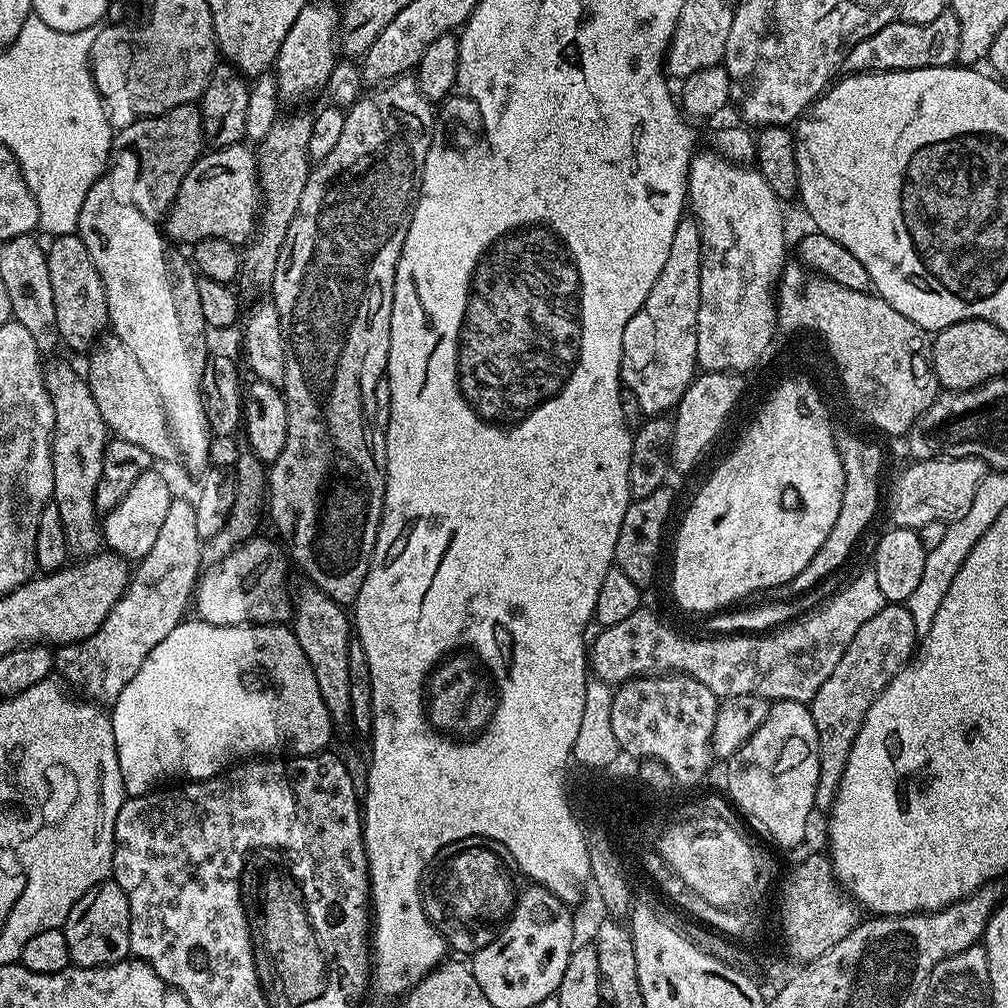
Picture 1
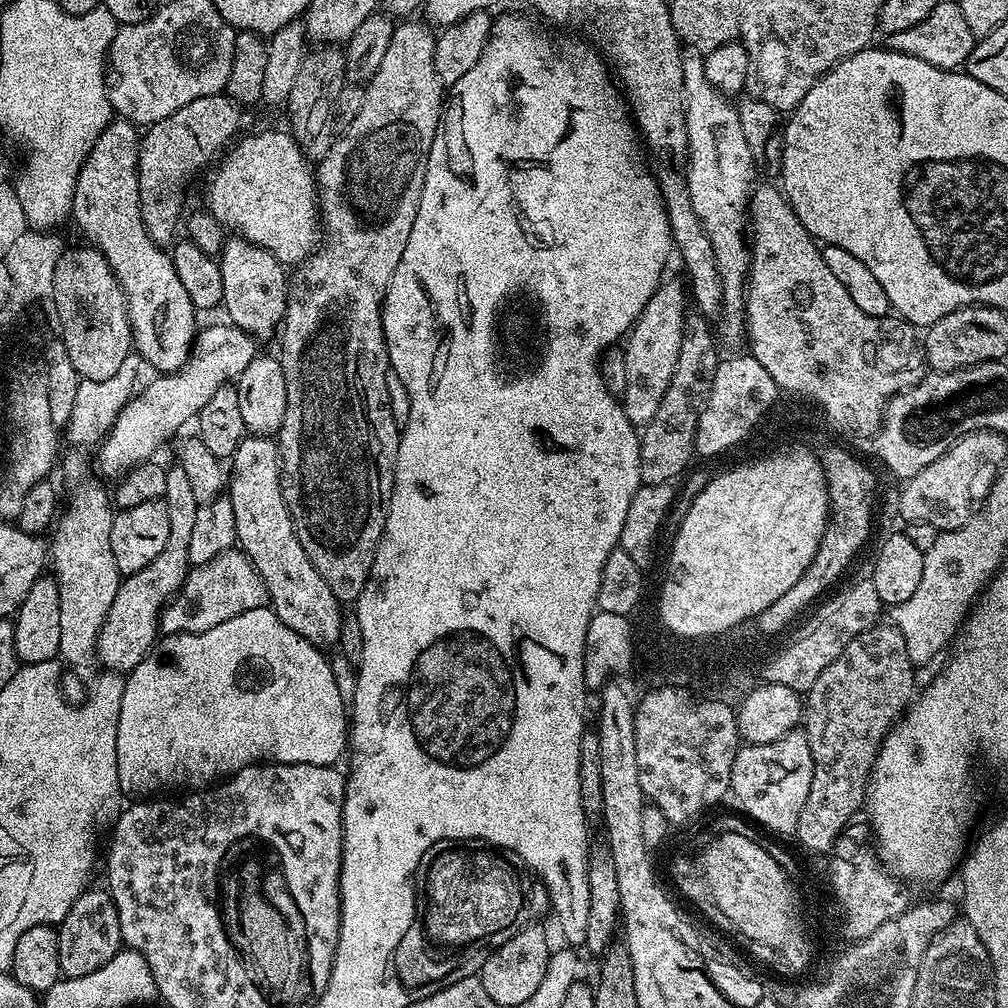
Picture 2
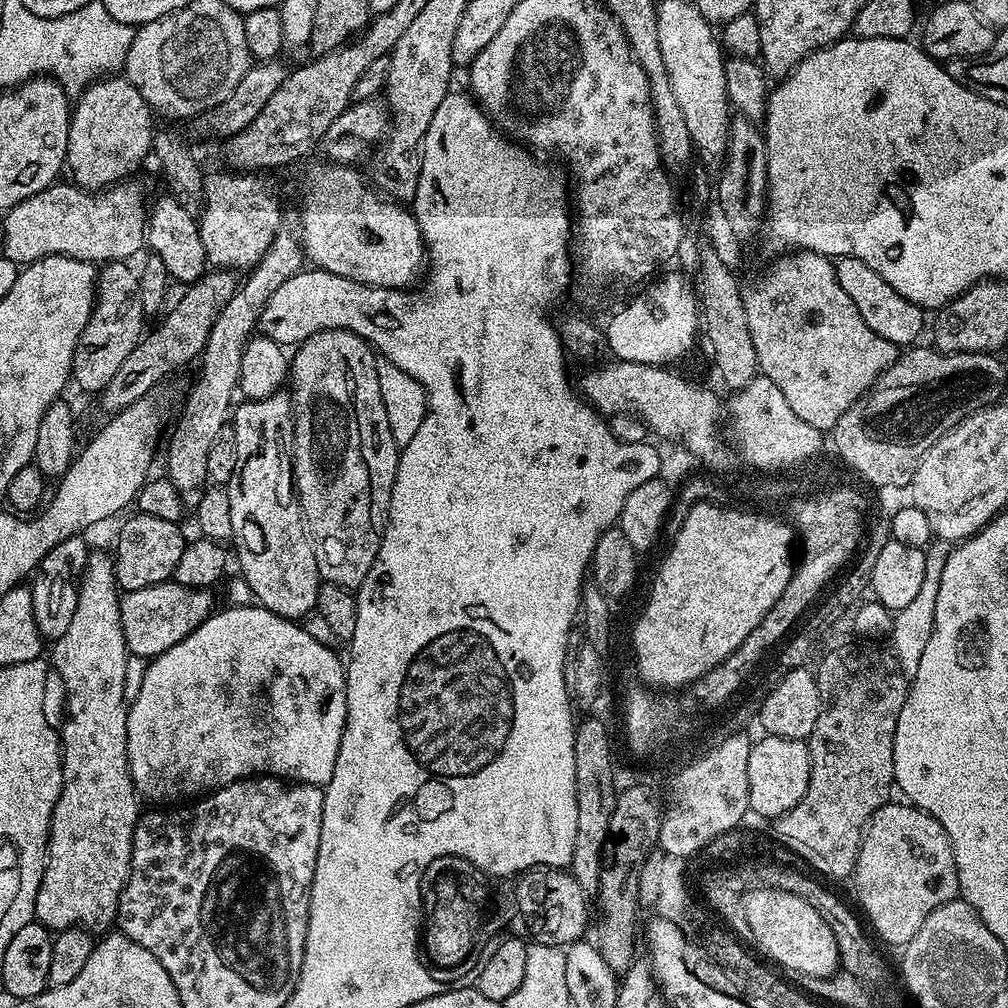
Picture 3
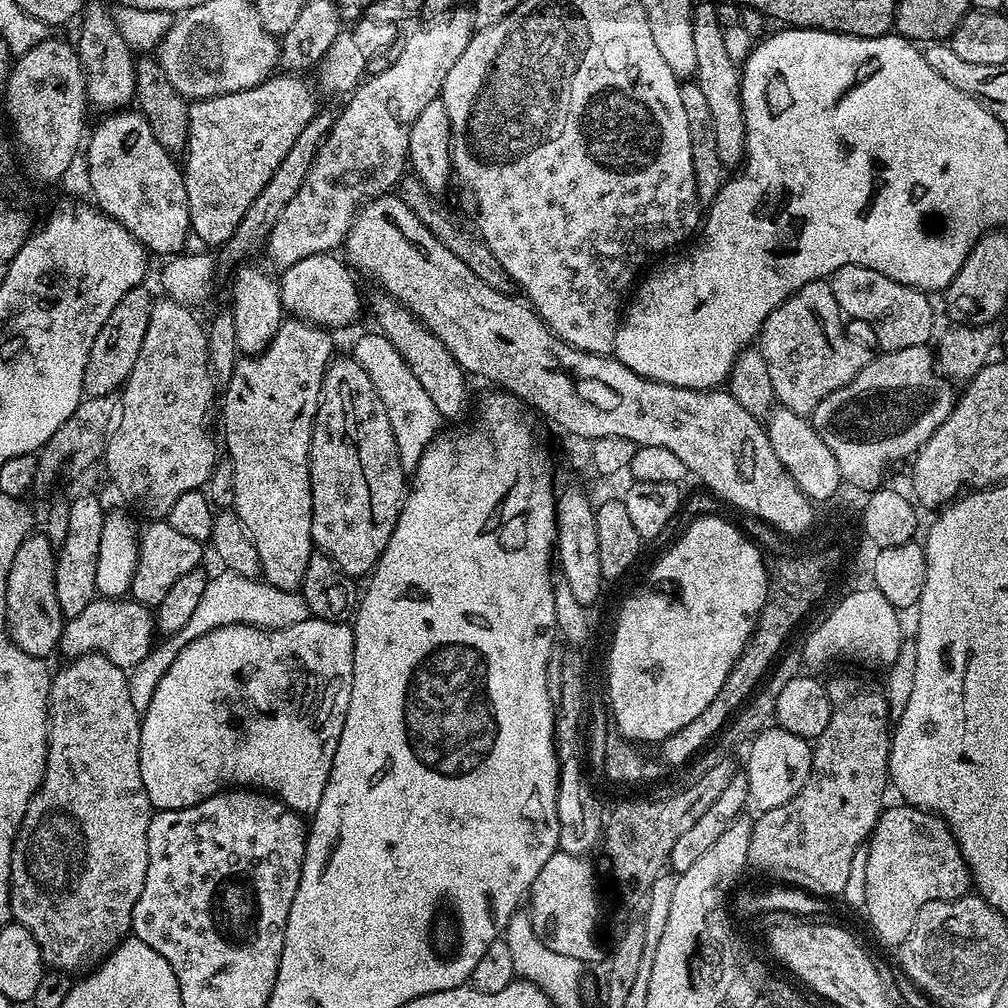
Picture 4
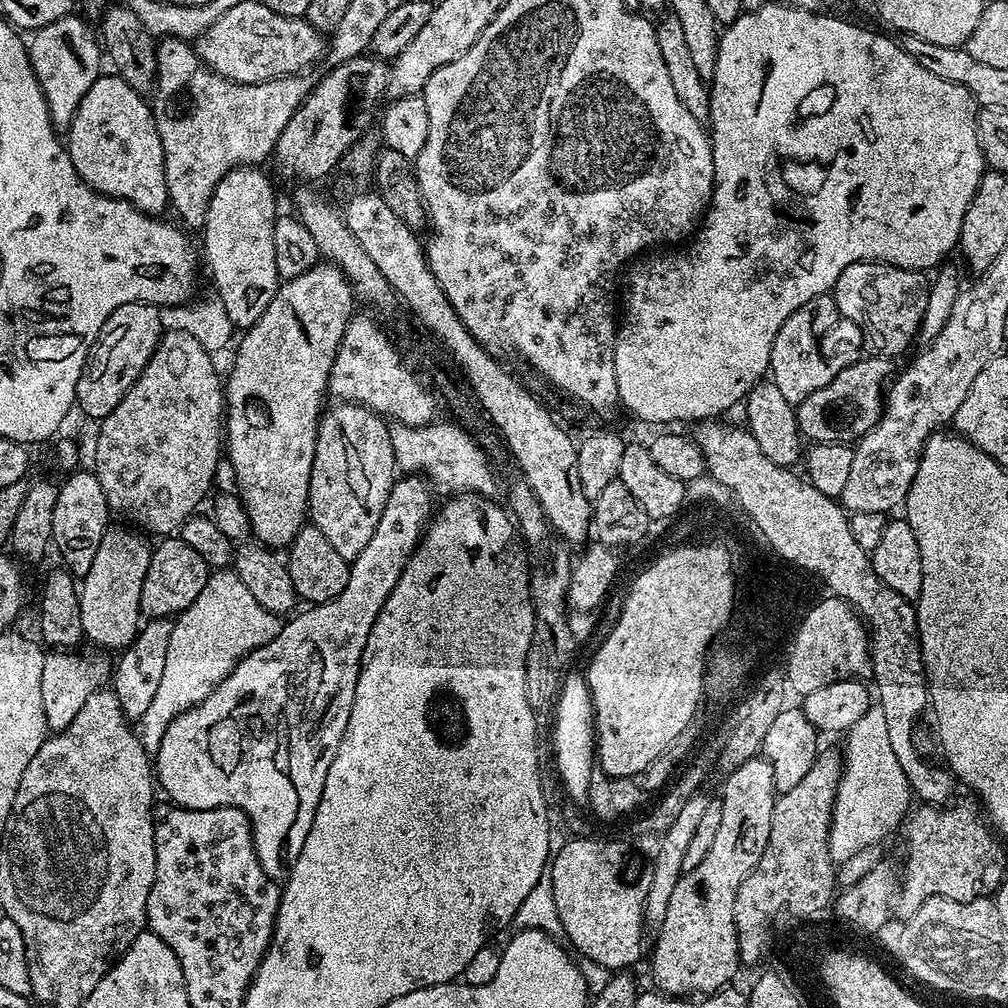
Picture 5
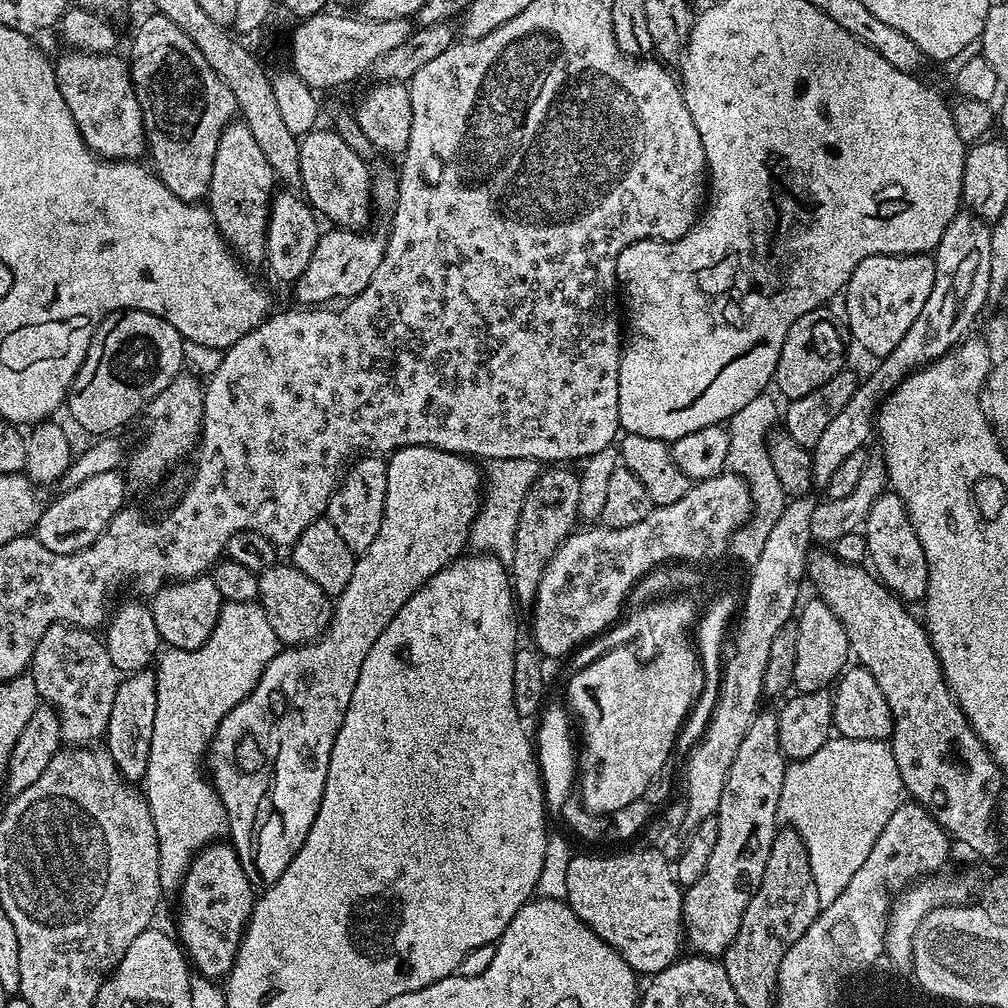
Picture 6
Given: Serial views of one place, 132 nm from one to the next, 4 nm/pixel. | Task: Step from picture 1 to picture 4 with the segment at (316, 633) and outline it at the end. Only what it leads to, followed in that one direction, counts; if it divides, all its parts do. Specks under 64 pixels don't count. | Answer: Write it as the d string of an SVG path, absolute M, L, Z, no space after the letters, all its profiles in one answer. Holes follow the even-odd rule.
M288 318L274 338L257 356L237 359L224 392L224 444L232 466L232 508L244 533L258 552L263 583L299 592L306 566L314 554L312 542L312 483L308 473L308 451L312 441L312 423L320 405L324 371L334 359L332 340L325 329L302 320Z

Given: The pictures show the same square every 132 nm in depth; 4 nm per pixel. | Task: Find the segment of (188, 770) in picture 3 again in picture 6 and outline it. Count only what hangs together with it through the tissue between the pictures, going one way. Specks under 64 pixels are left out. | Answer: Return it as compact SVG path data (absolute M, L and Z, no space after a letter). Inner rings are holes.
M421 444L409 448L398 448L387 457L386 475L382 485L382 491L386 494L382 526L378 530L374 542L370 542L366 551L359 553L354 566L354 574L350 574L350 582L346 586L346 590L342 590L342 594L335 597L332 621L329 622L328 629L319 637L318 643L297 644L277 652L274 659L266 666L262 678L254 686L251 694L242 702L238 702L238 706L234 706L234 710L230 710L230 714L226 714L226 718L222 718L218 730L212 735L206 753L206 772L228 815L227 835L230 837L230 843L236 849L238 858L242 862L242 870L246 870L246 878L253 886L276 884L278 878L282 878L282 874L286 874L286 866L290 866L290 862L298 854L302 842L306 842L306 834L310 834L310 826L314 826L314 818L318 814L318 806L322 802L322 790L326 786L326 774L330 766L330 750L334 750L334 738L346 718L346 710L350 706L350 694L354 694L354 686L358 682L362 662L366 662L366 654L370 654L370 646L374 646L378 634L382 634L382 630L386 630L386 626L390 626L390 622L398 614L398 610L402 610L402 606L410 597L427 580L434 578L434 574L441 572L447 564L452 563L465 551L468 544L468 533L472 531L472 524L480 513L482 499L482 472L480 468L476 469L472 464L475 463L471 459L455 452L443 452L441 448L427 448Z

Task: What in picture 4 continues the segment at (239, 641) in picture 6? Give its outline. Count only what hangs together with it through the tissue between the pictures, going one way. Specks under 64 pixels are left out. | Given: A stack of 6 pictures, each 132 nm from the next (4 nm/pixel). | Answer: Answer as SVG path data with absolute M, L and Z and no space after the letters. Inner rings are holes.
M220 570L217 576L209 579L206 590L198 602L198 610L190 614L190 622L182 626L175 636L169 636L163 642L157 643L147 654L142 662L138 662L128 672L128 689L130 690L130 702L138 706L146 706L158 682L170 670L174 658L190 642L202 638L215 628L230 626L231 624L248 624L251 628L289 628L298 626L298 622L306 622L312 616L310 606L306 606L306 598L300 592L286 592L278 590L259 579L251 580L242 574L234 574L227 570Z

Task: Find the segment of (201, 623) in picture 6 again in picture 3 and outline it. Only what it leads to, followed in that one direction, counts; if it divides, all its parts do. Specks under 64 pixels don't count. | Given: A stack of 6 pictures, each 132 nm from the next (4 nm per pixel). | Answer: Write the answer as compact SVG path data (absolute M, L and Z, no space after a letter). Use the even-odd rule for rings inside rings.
M135 515L121 526L120 533L116 536L116 587L124 592L146 590L155 584L171 581L176 575L178 558L182 558L182 550L186 547L180 524L153 516Z

